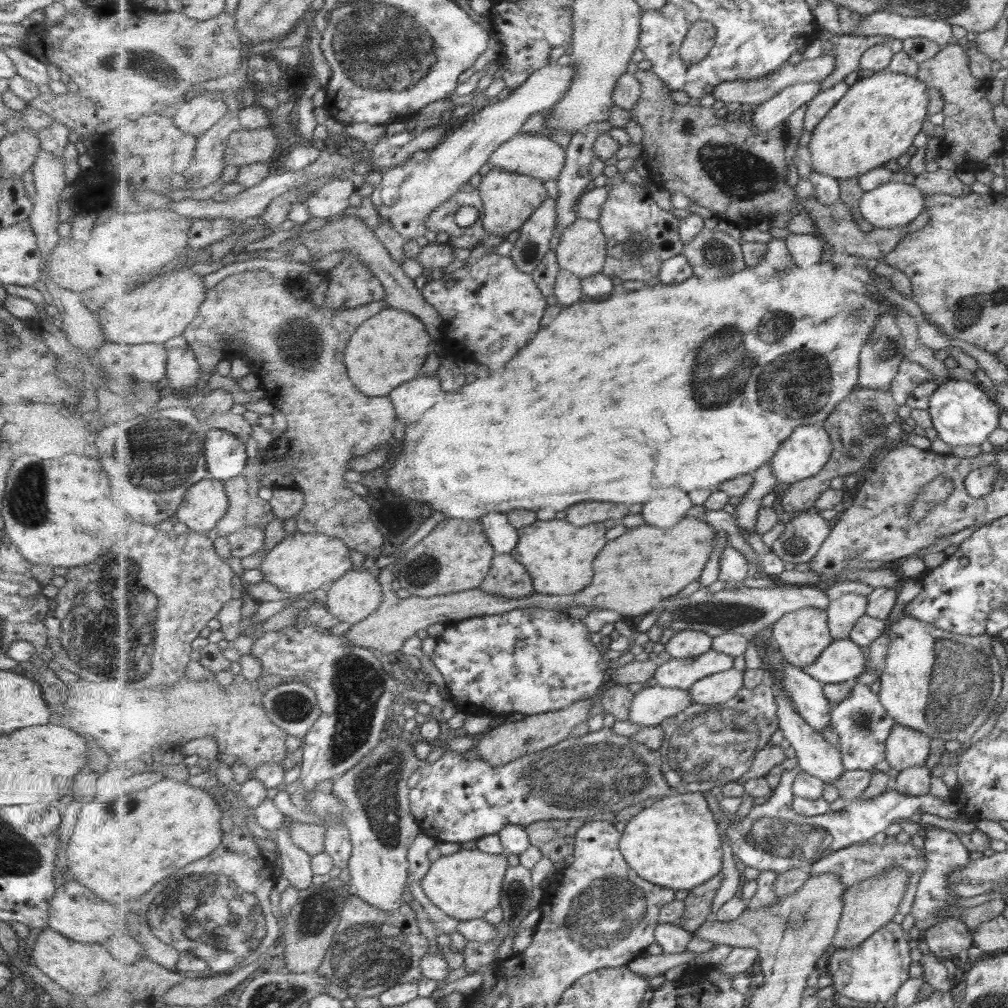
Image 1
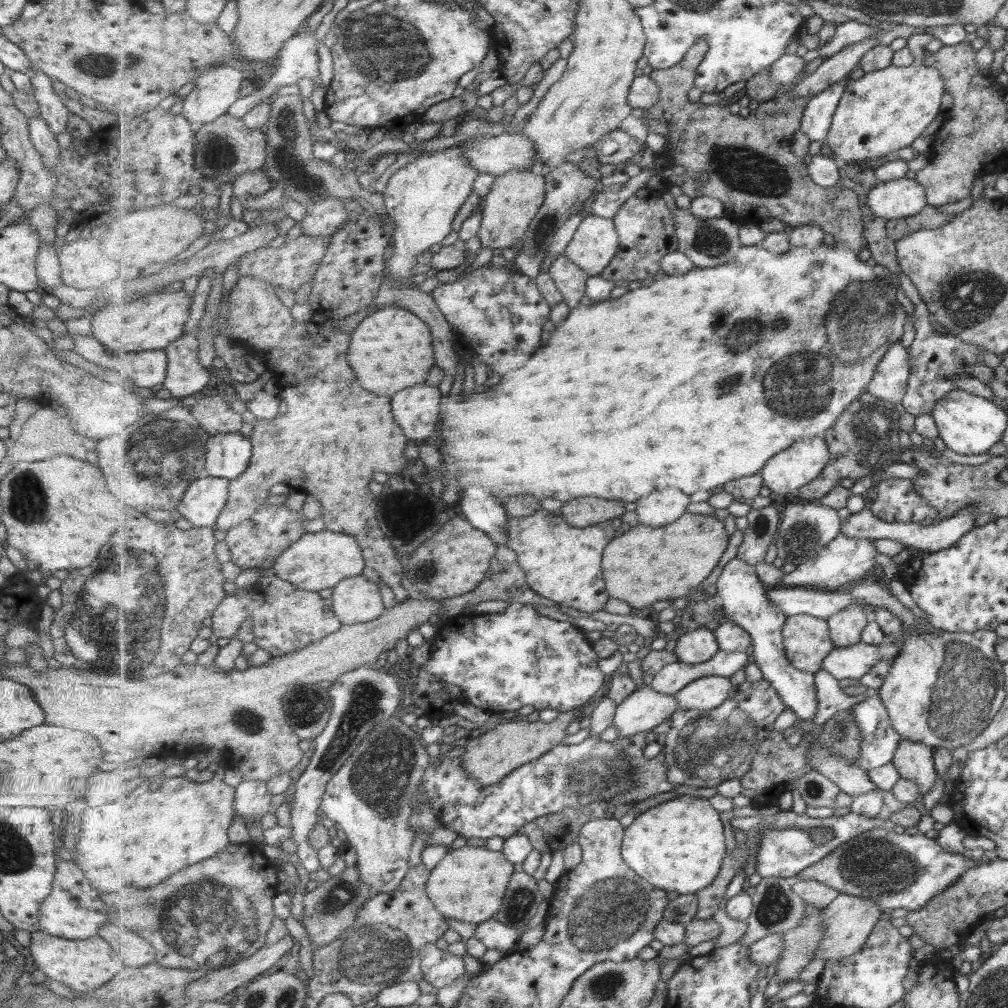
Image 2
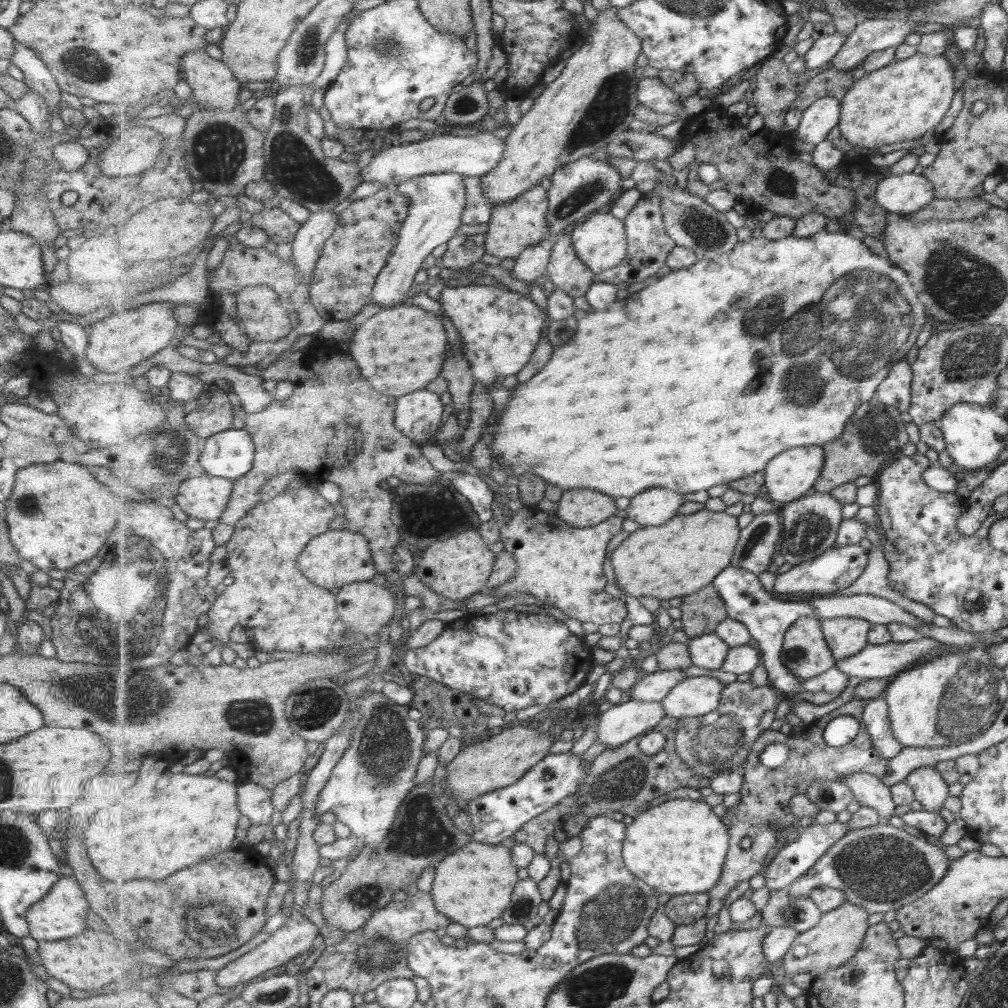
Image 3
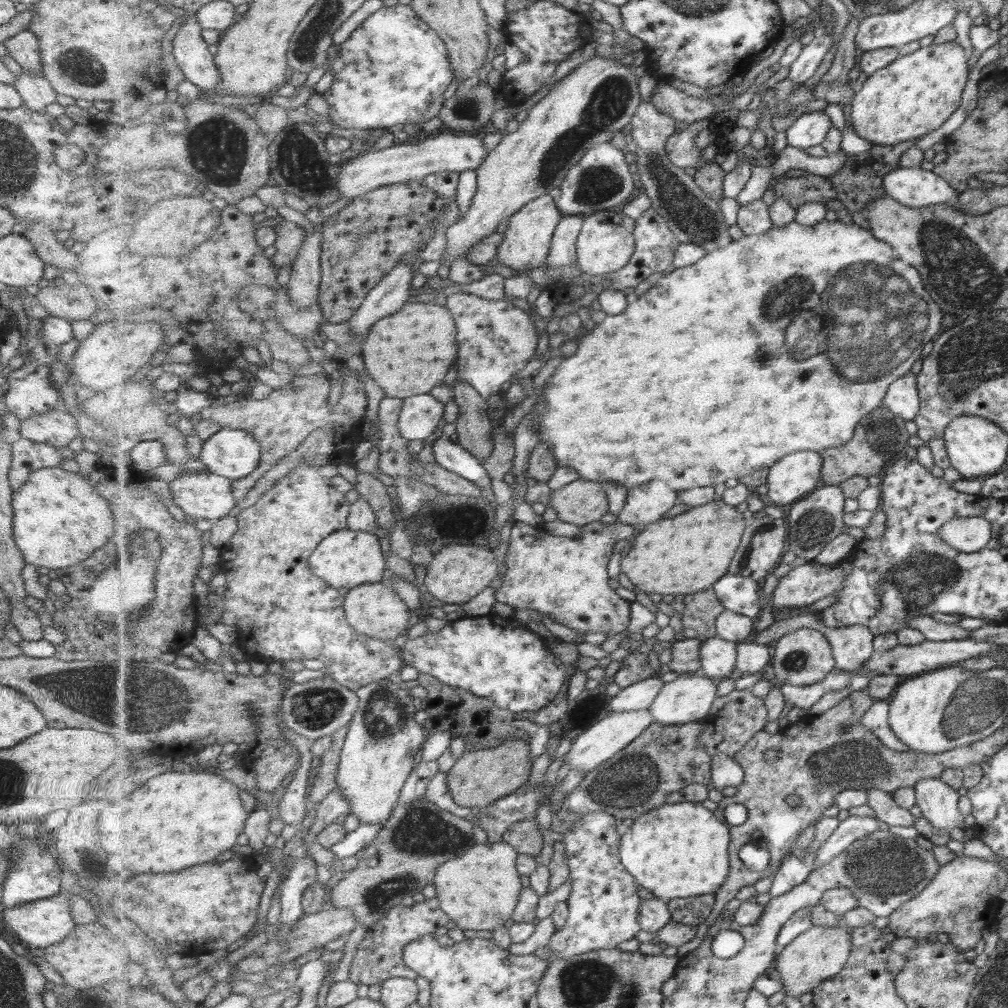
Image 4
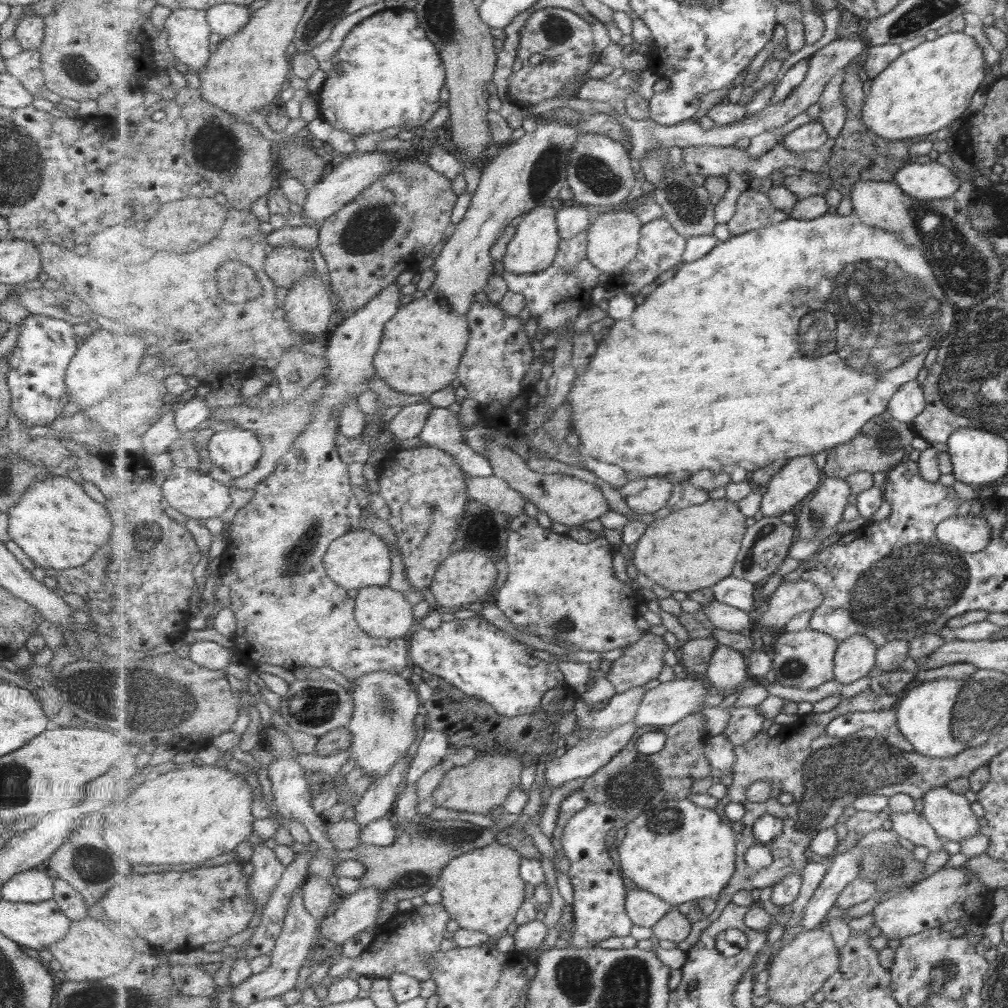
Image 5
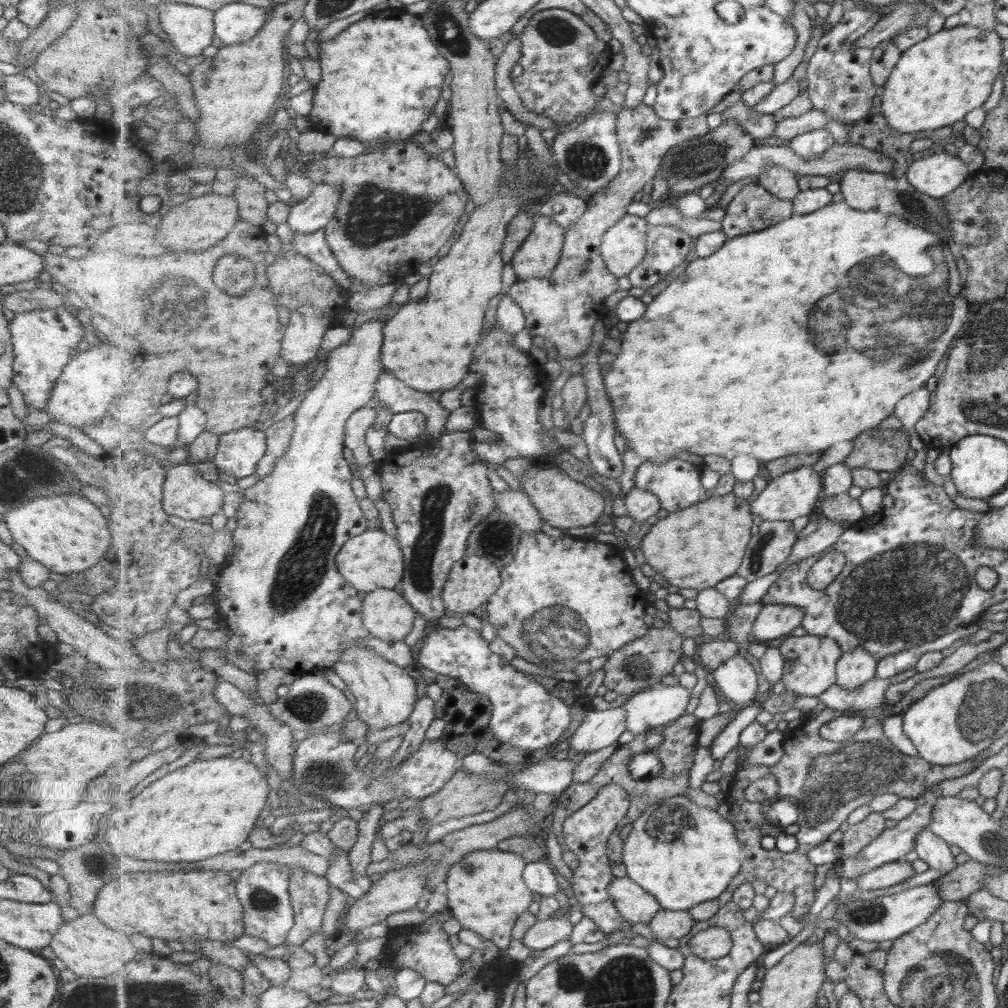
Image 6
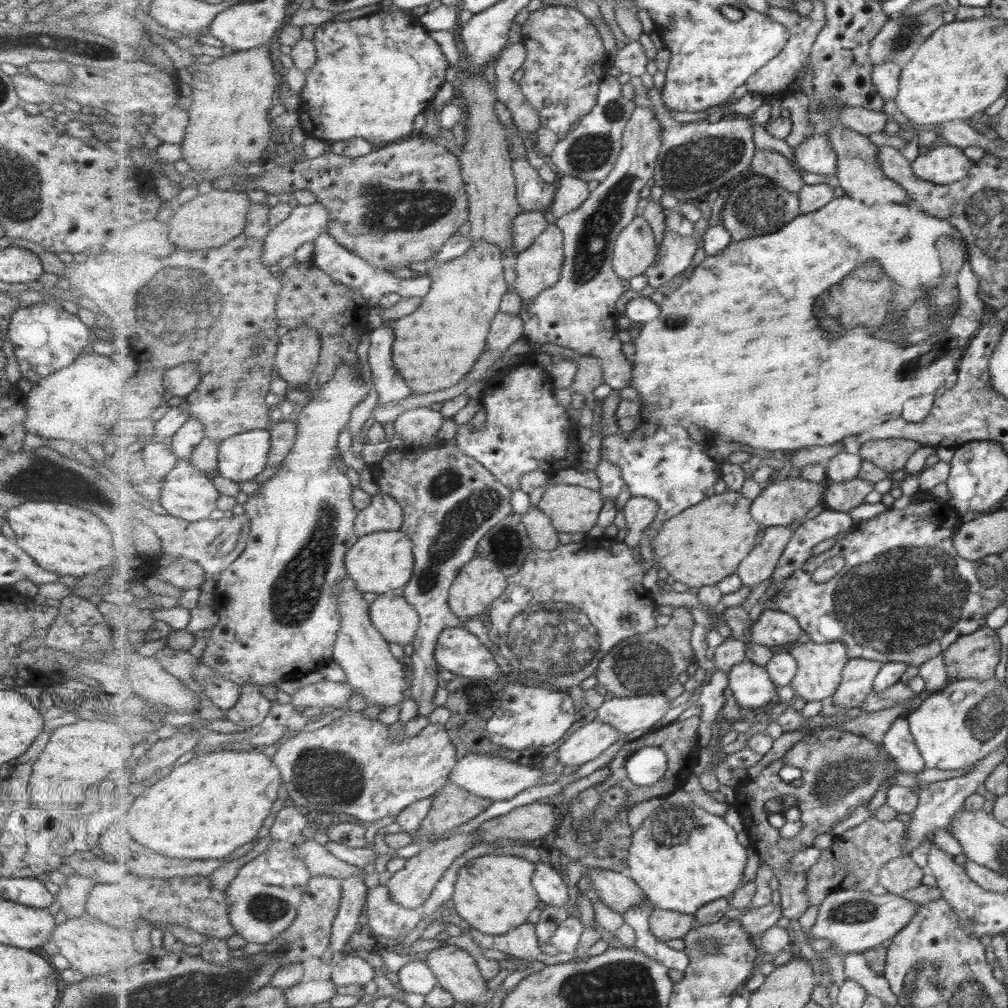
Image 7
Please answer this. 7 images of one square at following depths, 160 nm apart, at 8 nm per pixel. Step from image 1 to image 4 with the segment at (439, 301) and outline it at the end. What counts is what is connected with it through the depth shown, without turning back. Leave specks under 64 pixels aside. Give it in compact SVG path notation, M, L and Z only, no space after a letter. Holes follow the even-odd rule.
M458 293L443 298L458 326L458 378L472 384L481 396L501 394L503 384L515 378L537 352L537 326L531 316L508 300L487 300L473 294Z

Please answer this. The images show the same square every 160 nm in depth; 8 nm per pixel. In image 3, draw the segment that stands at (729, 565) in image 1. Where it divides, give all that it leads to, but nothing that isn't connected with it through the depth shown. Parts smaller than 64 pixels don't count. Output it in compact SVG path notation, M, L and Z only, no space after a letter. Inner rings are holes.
M733 565L719 573L713 585L725 601L728 616L745 624L757 641L757 646L762 653L762 664L767 669L768 679L771 680L775 690L787 699L804 691L802 685L804 680L796 677L781 660L782 649L787 629L790 629L801 617L818 617L818 610L812 604L800 602L799 599L785 601L775 598L773 594L765 590L755 573Z

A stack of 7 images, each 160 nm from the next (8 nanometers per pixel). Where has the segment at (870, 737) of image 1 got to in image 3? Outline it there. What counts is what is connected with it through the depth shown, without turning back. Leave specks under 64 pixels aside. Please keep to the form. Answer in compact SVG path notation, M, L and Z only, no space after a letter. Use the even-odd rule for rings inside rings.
M885 697L870 699L866 706L863 722L867 725L870 737L879 756L891 760L906 748L894 735L890 719L890 709Z

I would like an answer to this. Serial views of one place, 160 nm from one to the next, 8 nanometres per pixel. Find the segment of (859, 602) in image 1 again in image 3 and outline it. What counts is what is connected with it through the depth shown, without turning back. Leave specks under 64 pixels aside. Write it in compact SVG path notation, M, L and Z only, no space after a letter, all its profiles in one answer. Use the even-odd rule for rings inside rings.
M859 617L823 619L822 631L837 660L859 654L870 643L870 622Z

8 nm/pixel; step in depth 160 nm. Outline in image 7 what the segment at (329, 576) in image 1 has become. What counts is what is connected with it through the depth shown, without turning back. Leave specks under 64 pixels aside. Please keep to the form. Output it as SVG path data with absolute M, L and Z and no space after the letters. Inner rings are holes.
M401 529L379 531L362 536L350 548L346 556L348 576L358 583L358 589L377 595L391 593L395 588L405 586L414 577L414 542Z

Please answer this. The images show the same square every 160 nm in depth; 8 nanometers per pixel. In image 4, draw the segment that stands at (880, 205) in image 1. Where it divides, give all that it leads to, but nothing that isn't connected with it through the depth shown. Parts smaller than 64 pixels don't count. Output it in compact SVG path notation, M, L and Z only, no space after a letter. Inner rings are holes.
M921 167L891 171L884 177L884 192L905 206L921 208L941 203L958 205L958 193L946 179Z

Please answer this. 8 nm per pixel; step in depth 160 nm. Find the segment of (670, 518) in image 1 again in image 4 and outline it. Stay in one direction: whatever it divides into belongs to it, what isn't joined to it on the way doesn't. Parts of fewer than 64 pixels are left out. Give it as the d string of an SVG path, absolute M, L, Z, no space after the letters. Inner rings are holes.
M663 480L628 489L626 505L617 515L617 521L626 525L644 525L665 518L677 503L678 491L669 488Z

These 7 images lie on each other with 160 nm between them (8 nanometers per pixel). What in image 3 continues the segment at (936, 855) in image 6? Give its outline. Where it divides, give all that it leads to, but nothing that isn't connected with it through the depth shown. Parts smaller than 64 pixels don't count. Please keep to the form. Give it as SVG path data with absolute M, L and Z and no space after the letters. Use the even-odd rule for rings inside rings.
M855 773L843 777L842 782L847 784L855 799L862 805L875 808L879 815L889 820L895 814L898 804L893 799L891 788L882 780L871 774Z

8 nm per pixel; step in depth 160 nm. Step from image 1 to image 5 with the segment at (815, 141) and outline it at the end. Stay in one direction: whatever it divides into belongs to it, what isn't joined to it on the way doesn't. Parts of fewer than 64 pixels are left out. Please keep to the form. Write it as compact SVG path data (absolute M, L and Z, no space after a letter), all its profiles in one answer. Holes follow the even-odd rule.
M949 32L941 36L936 36L932 40L924 39L921 44L918 44L915 48L902 52L901 56L894 60L889 66L874 79L870 93L866 96L864 106L864 123L873 131L875 134L891 139L901 140L909 139L912 136L919 136L922 134L935 134L937 130L947 130L947 126L951 126L951 122L959 122L959 119L963 120L963 114L968 114L967 110L971 110L971 95L978 89L983 88L982 82L985 78L985 72L983 71L983 55L982 49L971 36L965 35L962 32Z

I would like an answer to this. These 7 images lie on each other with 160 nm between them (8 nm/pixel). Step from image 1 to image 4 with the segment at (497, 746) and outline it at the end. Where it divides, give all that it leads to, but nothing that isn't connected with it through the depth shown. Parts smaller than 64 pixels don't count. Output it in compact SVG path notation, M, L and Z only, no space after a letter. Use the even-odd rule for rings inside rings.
M509 740L497 748L467 751L463 758L457 759L447 773L447 788L454 802L459 807L481 809L522 789L530 781L534 767L529 743L525 740Z

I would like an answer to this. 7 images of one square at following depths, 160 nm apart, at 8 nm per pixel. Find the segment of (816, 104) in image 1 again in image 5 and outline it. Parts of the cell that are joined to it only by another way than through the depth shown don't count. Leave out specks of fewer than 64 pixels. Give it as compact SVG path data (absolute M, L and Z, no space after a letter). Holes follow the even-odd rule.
M817 119L792 130L785 136L784 145L795 153L821 151L829 138L826 127Z

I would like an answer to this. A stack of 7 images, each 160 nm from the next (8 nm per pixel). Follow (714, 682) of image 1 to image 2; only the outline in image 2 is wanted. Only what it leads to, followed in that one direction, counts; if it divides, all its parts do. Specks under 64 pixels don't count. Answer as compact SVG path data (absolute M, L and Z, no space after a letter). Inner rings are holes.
M708 676L698 678L676 694L683 709L709 711L719 708L733 692L729 677Z

